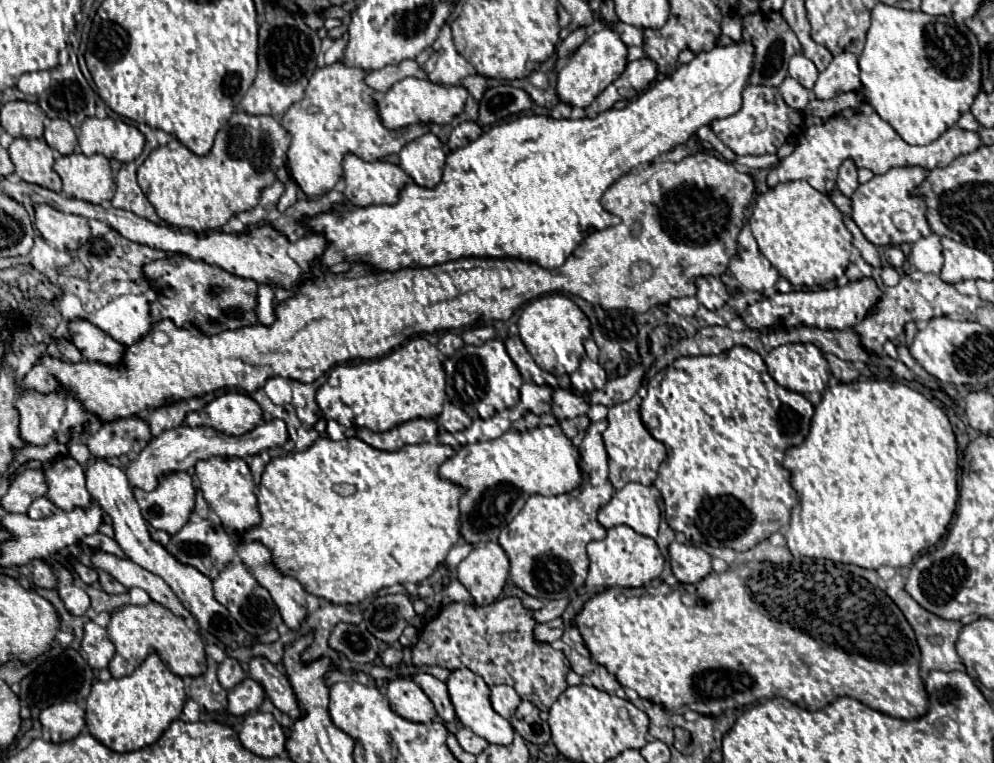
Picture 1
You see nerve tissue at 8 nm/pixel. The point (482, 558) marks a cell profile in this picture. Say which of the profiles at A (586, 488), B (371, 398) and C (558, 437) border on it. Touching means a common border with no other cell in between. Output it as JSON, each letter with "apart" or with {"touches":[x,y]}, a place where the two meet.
{"A":{"touches":[507,559]},"B":"apart","C":{"touches":[484,543]}}

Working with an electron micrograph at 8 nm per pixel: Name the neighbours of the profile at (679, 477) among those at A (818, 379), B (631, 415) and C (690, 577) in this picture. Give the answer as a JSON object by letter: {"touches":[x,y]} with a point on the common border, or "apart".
{"A":{"touches":[783,386]},"B":{"touches":[653,437]},"C":{"touches":[692,542]}}

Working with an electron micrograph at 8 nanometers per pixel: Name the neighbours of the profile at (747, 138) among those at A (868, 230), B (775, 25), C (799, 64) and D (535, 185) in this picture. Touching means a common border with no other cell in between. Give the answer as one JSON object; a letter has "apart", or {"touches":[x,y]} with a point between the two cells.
{"A":"apart","B":{"touches":[763,84]},"C":"apart","D":{"touches":[738,111]}}

